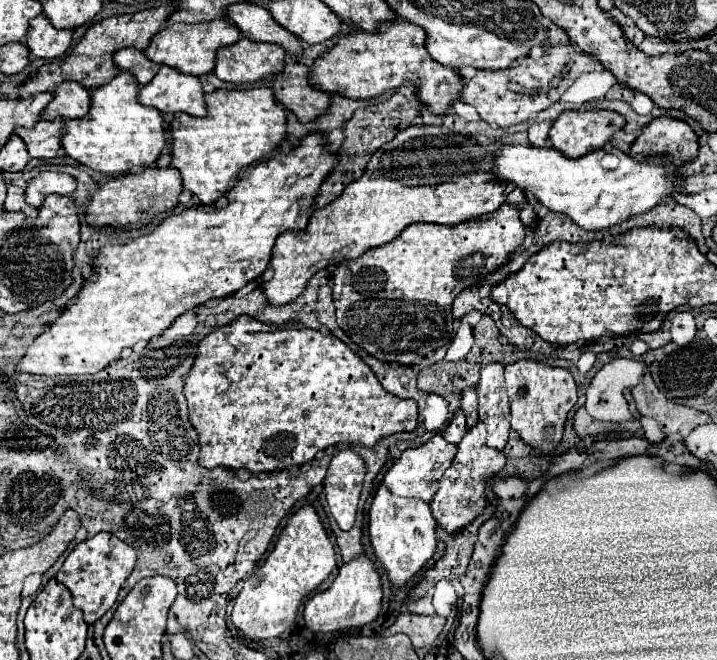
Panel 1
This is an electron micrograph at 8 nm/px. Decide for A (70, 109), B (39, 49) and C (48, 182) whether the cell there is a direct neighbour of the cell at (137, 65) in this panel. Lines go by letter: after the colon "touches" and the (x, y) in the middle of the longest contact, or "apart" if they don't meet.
A: apart
B: apart
C: apart

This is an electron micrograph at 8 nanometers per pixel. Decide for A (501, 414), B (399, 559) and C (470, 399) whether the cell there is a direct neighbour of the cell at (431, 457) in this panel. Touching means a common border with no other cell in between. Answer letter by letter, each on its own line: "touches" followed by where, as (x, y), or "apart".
A: apart
B: touches (403, 496)
C: apart

